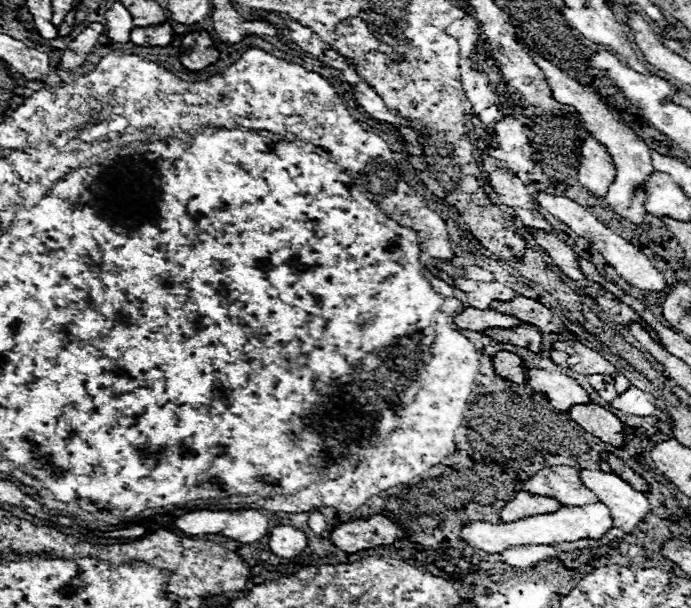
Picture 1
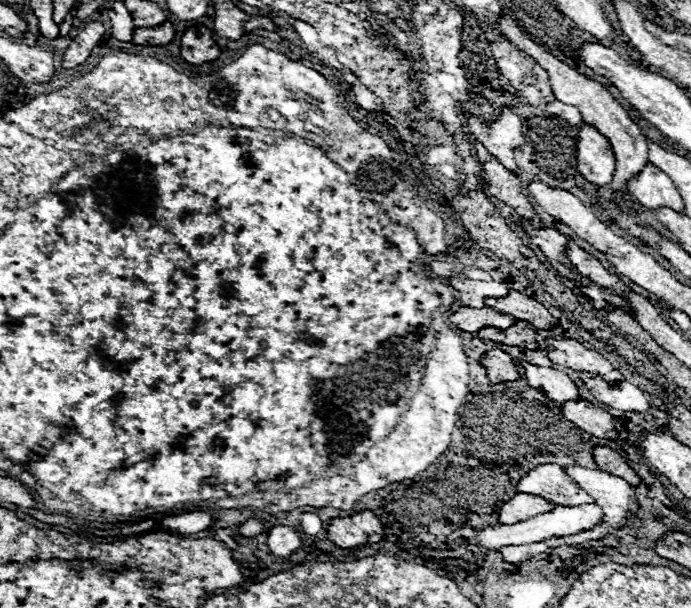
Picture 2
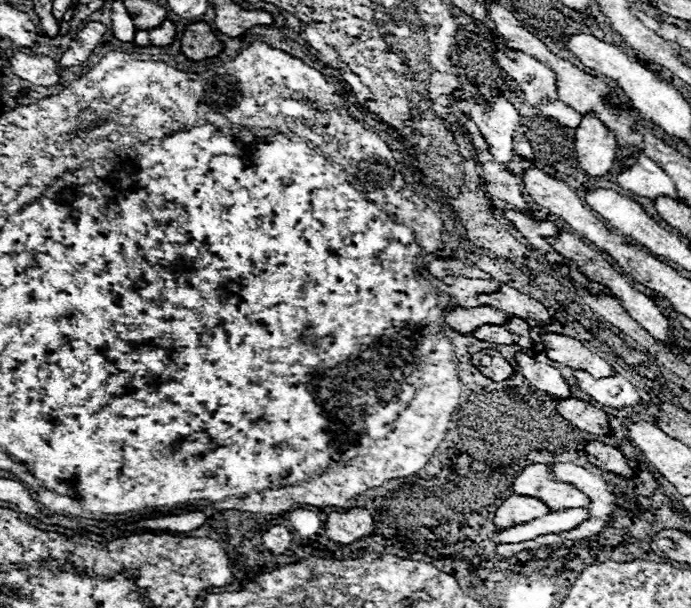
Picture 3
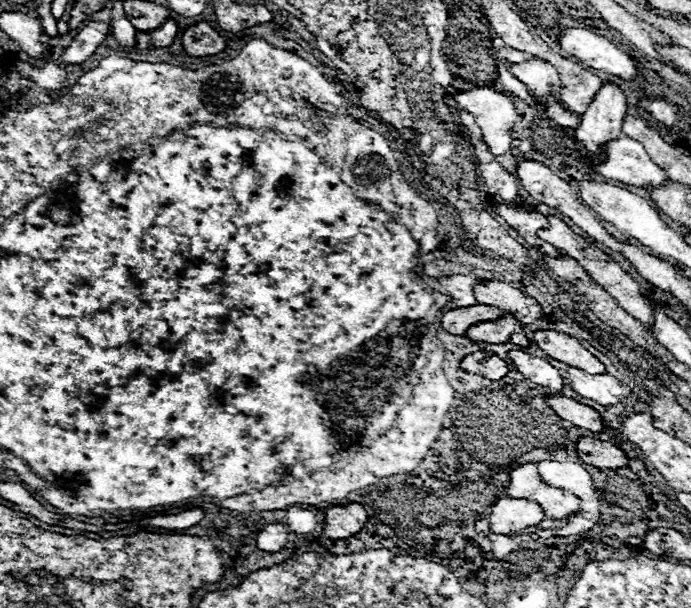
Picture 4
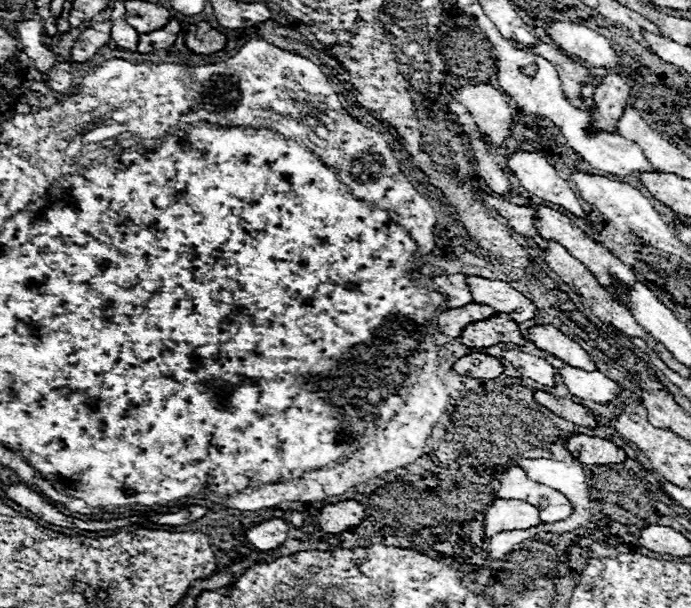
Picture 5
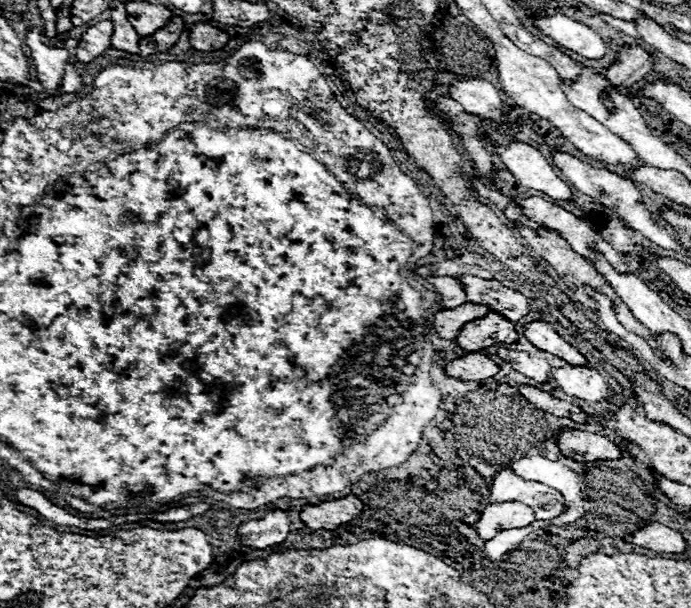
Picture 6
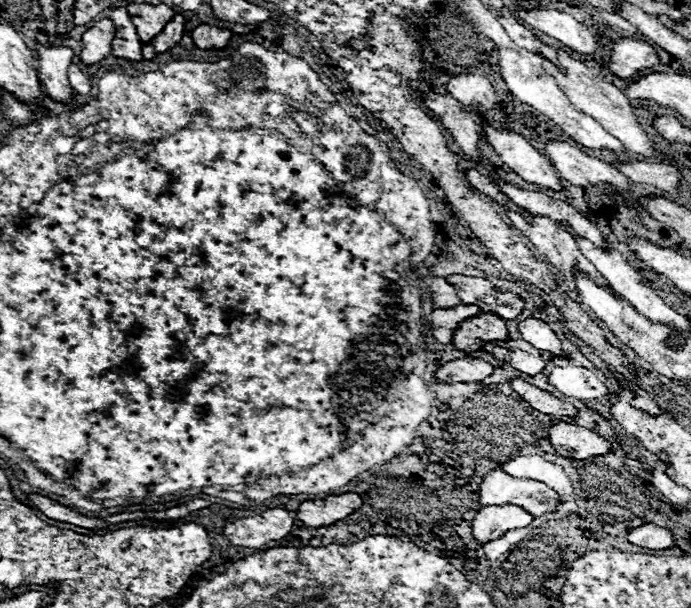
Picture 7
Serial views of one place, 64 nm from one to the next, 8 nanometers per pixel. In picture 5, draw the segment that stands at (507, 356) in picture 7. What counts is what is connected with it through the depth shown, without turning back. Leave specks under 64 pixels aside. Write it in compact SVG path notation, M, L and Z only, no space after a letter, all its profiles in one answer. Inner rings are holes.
M504 350L502 358L506 358L524 378L532 378L544 386L556 384L556 368L552 368L544 358L518 352L518 350Z

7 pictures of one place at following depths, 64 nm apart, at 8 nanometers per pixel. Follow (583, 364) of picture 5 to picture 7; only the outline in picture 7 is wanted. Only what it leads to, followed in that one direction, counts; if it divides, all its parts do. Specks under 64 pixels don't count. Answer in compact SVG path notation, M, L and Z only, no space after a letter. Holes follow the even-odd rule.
M530 316L530 318L522 320L522 322L518 322L518 332L520 332L522 338L524 338L526 342L530 342L534 348L544 350L544 352L550 352L550 354L554 354L554 356L564 356L564 350L562 350L562 346L560 346L558 336L554 334L554 330L552 330L546 322Z

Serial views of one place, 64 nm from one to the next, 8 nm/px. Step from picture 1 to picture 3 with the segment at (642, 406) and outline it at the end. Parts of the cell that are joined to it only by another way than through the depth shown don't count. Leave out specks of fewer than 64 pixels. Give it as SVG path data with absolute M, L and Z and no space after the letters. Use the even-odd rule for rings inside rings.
M574 370L574 378L576 378L576 386L582 392L590 394L590 398L594 398L596 402L600 402L604 406L620 408L620 406L628 406L628 404L640 402L638 390L628 380L624 380L622 376L594 378L588 372Z

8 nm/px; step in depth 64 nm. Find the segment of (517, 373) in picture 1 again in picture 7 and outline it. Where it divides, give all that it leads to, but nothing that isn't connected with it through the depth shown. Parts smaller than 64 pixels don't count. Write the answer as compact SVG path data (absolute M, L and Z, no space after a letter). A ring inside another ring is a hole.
M458 358L458 360L452 360L444 366L440 366L436 370L434 378L444 384L452 384L452 382L468 384L468 382L480 382L486 376L490 376L492 372L494 372L494 368L480 358Z

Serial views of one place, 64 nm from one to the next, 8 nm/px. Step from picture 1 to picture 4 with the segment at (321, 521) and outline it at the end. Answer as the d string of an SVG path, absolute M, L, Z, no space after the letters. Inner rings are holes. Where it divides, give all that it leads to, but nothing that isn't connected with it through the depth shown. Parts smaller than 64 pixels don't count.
M292 506L292 508L288 510L288 528L290 528L292 532L308 534L310 530L314 530L316 524L318 524L318 522L316 522L316 516L314 516L312 512L302 510L302 508L296 508L296 506Z

